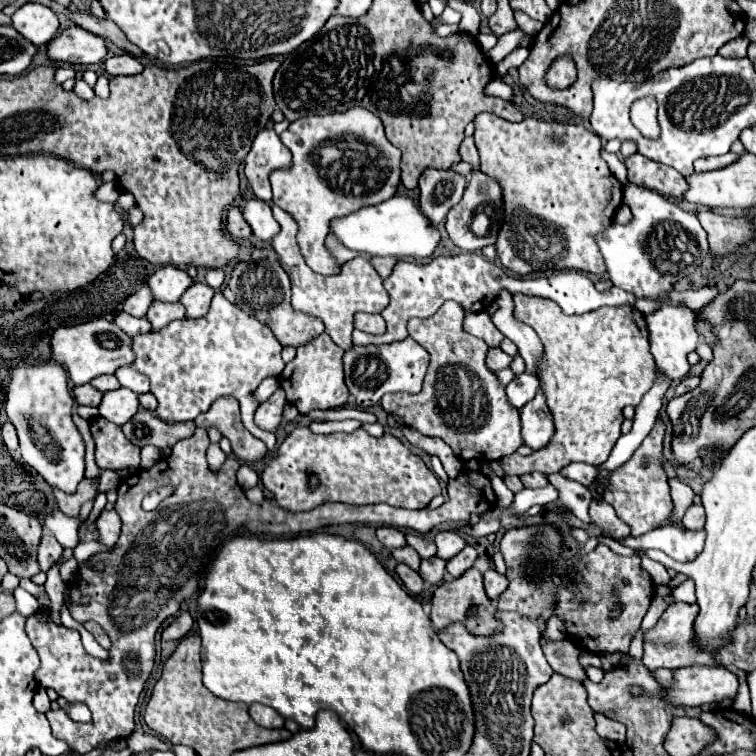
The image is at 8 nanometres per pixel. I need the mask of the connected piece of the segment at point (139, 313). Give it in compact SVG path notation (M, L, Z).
M144 285L138 293L134 293L132 297L128 297L128 299L124 301L124 311L126 311L128 315L132 315L132 317L144 317L152 301L154 301L154 299L152 299L152 293L150 293L150 289Z

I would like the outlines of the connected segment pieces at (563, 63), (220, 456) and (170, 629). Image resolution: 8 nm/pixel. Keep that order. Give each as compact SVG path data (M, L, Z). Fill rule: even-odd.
M570 55L556 57L546 71L546 85L552 89L564 89L576 81L576 65Z
M210 445L210 447L208 447L208 453L206 453L206 459L208 459L208 467L210 467L210 471L216 473L216 471L222 467L226 455L222 453L220 445Z
M180 613L164 631L162 631L162 641L178 641L182 639L190 629L192 629L192 617L190 613Z

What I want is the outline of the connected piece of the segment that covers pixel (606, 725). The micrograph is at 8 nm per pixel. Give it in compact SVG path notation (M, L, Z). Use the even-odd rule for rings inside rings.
M598 713L598 731L606 731L600 737L606 737L606 739L616 741L620 745L626 741L626 729L624 729L624 725L620 721L614 721L614 719L610 719L606 715L600 715L600 713Z

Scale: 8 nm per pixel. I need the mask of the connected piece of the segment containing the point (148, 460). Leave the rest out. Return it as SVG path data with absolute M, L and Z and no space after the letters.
M143 447L141 449L141 470L149 469L161 458L161 451L156 447Z

